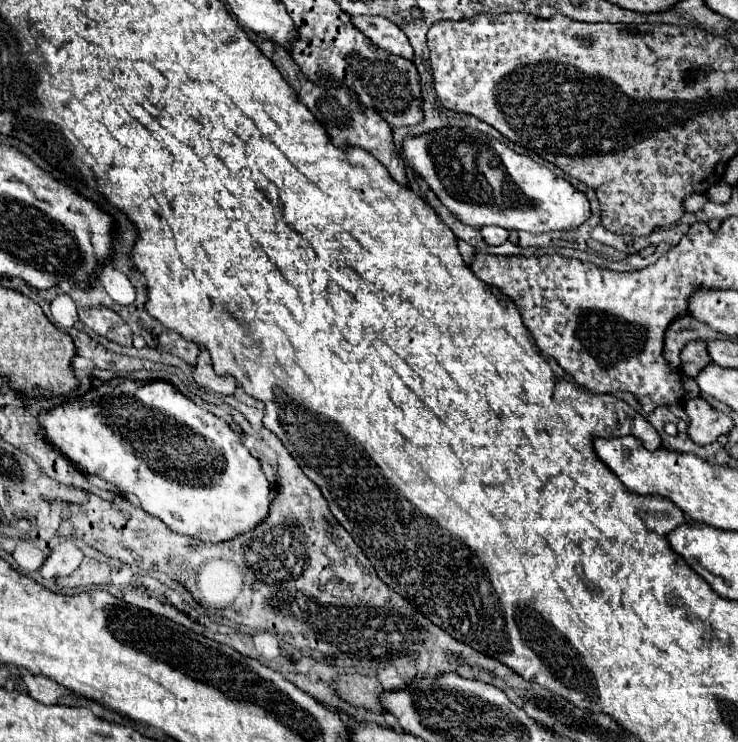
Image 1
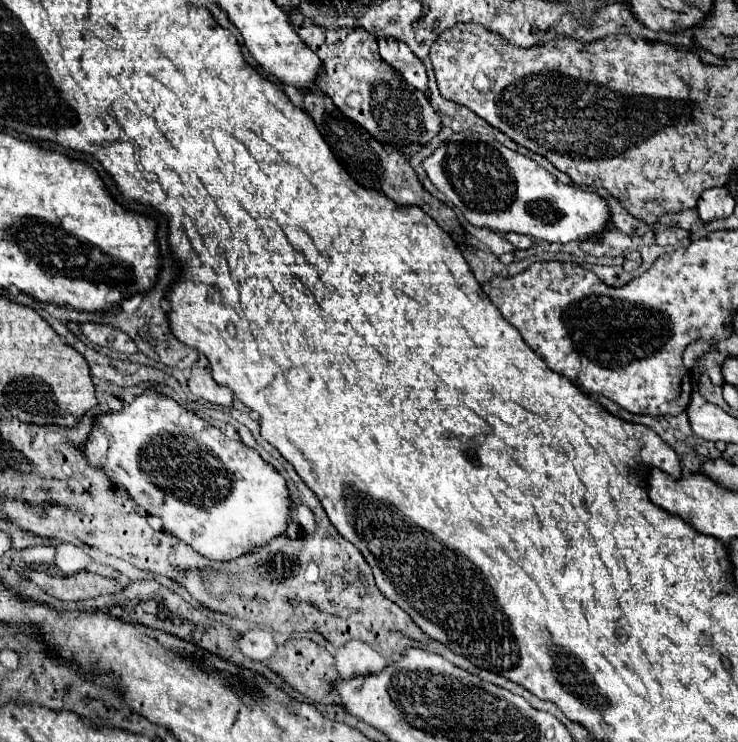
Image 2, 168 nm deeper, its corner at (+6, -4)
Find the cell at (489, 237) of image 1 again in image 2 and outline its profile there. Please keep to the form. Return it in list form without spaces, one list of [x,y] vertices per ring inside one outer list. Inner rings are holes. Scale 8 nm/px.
[[[510,233],[506,235],[502,235],[502,239],[506,239],[508,243],[512,243],[516,249],[528,249],[528,247],[532,247],[534,245],[534,239],[532,237],[526,237],[526,235],[516,235],[516,233],[512,233],[512,237],[510,237]]]

